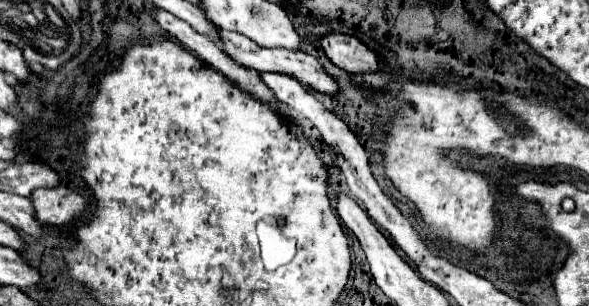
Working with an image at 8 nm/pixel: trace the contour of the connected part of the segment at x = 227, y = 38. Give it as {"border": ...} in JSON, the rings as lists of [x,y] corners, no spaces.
{"border":[[[219,30],[219,38],[221,38],[221,48],[225,50],[225,54],[229,54],[231,58],[237,58],[237,62],[241,62],[241,66],[249,66],[255,68],[259,72],[281,72],[281,74],[291,74],[295,76],[299,82],[303,82],[305,86],[317,90],[317,92],[327,92],[327,94],[337,94],[339,86],[337,82],[325,74],[323,66],[309,54],[305,52],[295,52],[295,50],[279,50],[279,48],[265,48],[265,46],[257,46],[257,42],[245,38],[243,34],[237,32],[227,32],[227,30]]]}

